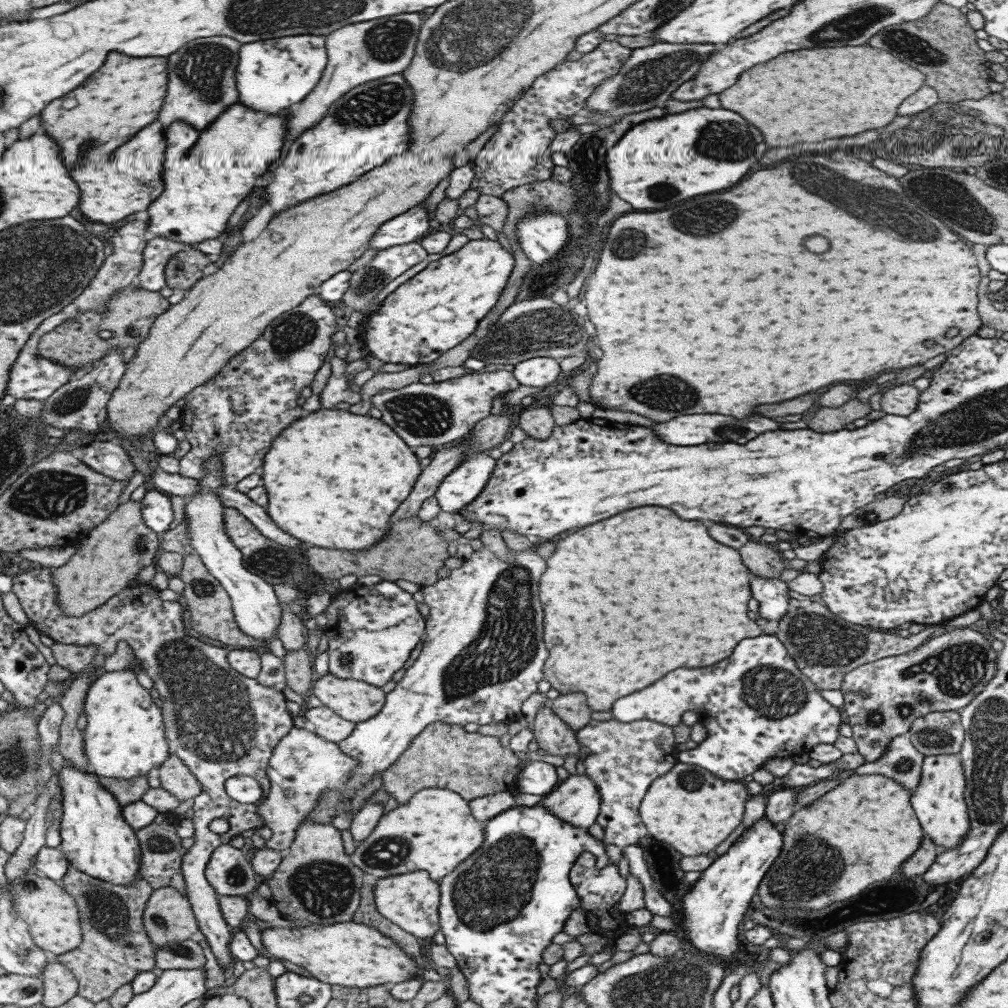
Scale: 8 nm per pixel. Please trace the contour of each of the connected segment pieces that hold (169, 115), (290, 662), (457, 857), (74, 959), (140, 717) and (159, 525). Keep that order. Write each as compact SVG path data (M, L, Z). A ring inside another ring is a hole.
M217 36L217 38L197 38L187 42L177 52L167 58L167 94L159 108L157 120L163 128L171 124L171 120L180 121L193 126L199 133L205 131L221 112L237 102L233 74L240 43L232 38ZM215 52L219 52L215 66Z
M305 647L289 652L282 659L284 666L284 684L293 692L303 695L312 686L315 677L312 668L313 657Z
M422 788L411 796L407 804L397 805L395 810L382 814L368 838L357 844L350 860L356 868L376 879L421 870L430 880L438 882L461 864L461 860L477 851L484 840L484 829L485 822L477 821L469 814L468 802L456 792L446 788Z
M68 864L66 874L58 884L75 901L75 907L79 913L82 942L74 950L53 957L61 961L73 973L73 978L77 979L77 995L94 1003L99 1002L99 1000L108 999L116 988L123 984L130 984L137 972L158 972L155 968L155 957L153 957L155 948L142 925L142 914L152 892L149 883L136 877L136 880L127 886L117 886L117 884L105 883L86 876Z
M127 668L100 671L87 689L83 704L87 722L82 732L83 752L90 771L97 777L131 780L152 773L169 755L161 708L153 704L149 690L139 685L135 675Z
M147 486L143 498L139 500L142 521L154 533L164 533L169 530L173 522L173 511L169 500L168 494L150 486Z

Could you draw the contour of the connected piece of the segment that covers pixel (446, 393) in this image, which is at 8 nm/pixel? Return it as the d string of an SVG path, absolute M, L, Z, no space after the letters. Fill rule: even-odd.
M471 371L463 376L432 384L409 384L401 389L384 391L369 398L381 412L380 420L396 432L410 448L439 446L464 438L476 422L489 416L493 398L515 390L517 380L511 371Z

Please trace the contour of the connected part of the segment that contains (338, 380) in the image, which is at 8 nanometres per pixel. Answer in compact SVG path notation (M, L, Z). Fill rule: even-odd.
M333 357L327 359L330 366L330 375L328 377L325 388L319 394L319 404L321 408L331 409L338 402L347 402L350 405L356 405L362 398L359 393L351 392L347 388L349 381L345 374L345 364L343 360L333 360Z

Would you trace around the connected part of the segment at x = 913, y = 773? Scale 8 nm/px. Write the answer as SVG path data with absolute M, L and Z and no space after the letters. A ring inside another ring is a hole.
M899 735L889 741L877 760L862 762L851 771L851 775L881 774L911 791L918 783L923 758L906 735Z

